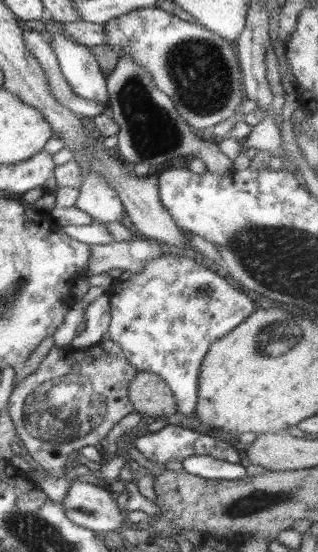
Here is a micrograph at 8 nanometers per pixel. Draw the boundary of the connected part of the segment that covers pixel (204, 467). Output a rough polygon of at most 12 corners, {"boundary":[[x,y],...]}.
{"boundary":[[212,456],[182,460],[184,471],[207,480],[237,480],[241,464]]}

